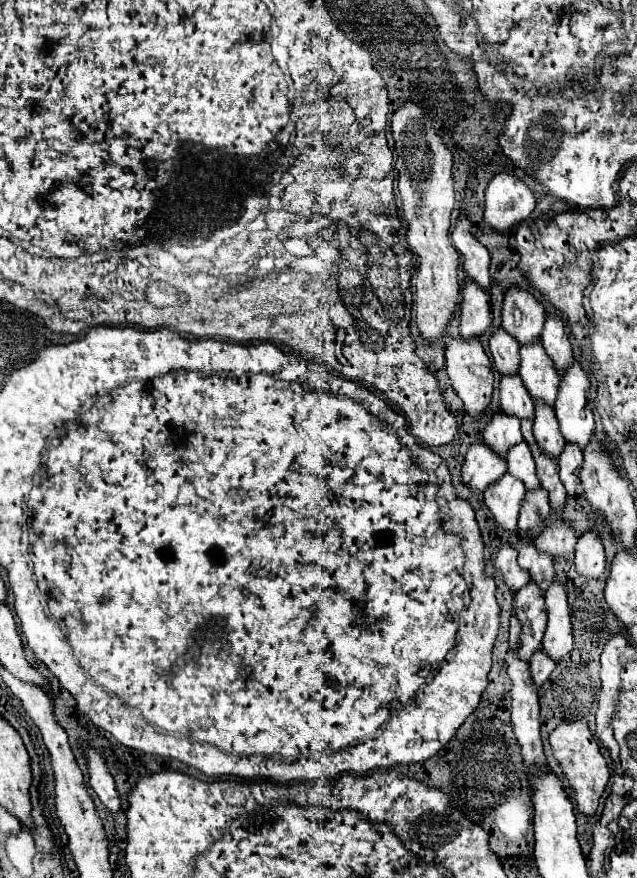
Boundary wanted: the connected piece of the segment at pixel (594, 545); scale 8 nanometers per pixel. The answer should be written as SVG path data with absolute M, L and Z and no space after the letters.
M586 529L574 549L574 563L576 573L586 579L598 579L604 573L606 559L604 559L604 547L600 541L600 533L596 529Z

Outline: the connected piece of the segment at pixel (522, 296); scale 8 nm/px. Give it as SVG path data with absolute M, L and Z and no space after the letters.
M516 285L504 291L502 327L516 337L520 345L528 345L540 339L544 327L544 307L536 297Z

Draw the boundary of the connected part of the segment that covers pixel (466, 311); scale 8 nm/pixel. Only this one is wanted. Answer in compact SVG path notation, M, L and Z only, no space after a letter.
M470 277L462 281L462 301L460 301L460 335L472 339L482 335L492 323L490 293L480 285L474 285Z

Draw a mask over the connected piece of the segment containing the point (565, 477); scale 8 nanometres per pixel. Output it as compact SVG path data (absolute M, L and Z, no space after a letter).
M564 445L560 457L560 481L564 483L568 495L576 495L576 487L578 487L578 475L580 475L580 467L582 467L582 449L578 449L578 445Z

